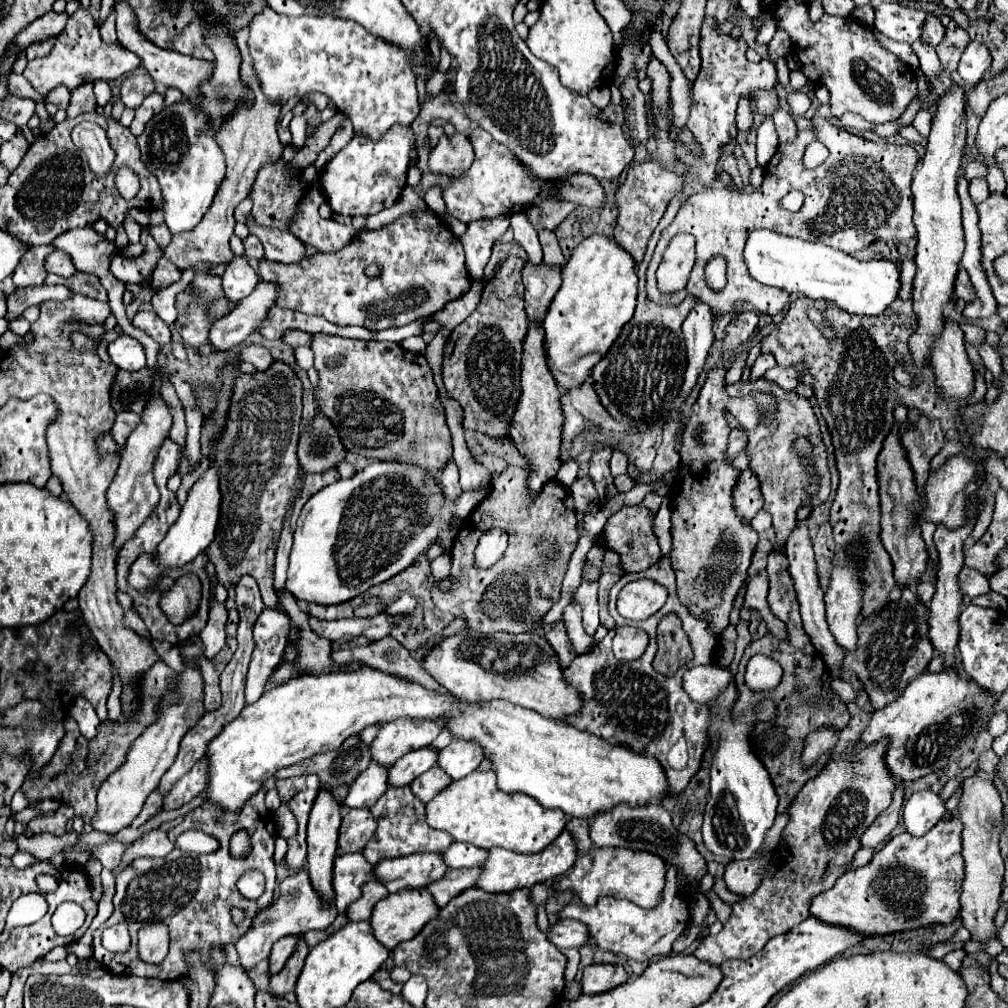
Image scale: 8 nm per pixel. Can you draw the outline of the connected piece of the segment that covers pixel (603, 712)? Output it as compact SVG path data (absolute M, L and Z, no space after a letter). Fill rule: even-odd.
M669 557L661 558L657 564L653 564L651 568L647 568L643 572L623 574L619 578L619 582L611 588L609 614L613 616L617 626L637 626L649 634L649 646L647 646L645 654L631 662L617 660L611 652L611 638L613 638L615 630L609 630L607 636L599 644L595 644L589 652L579 654L565 668L565 676L575 688L581 690L581 696L585 696L585 712L581 716L577 716L577 720L567 720L567 722L579 730L587 730L595 736L601 736L603 740L609 740L615 744L629 744L629 748L633 748L637 752L651 752L653 756L657 756L657 760L661 760L661 766L665 768L665 772L669 776L669 786L673 788L673 796L677 796L679 792L683 792L687 788L691 778L701 770L703 756L705 756L707 748L711 746L711 738L709 738L711 710L709 710L709 706L697 704L689 698L689 694L683 690L683 676L681 676L683 672L681 670L675 672L673 676L663 676L653 670L651 662L657 652L655 630L657 630L661 616L679 610L677 614L683 620L683 630L687 632L693 652L695 652L695 658L685 666L685 670L699 666L699 664L715 664L717 652L721 648L721 638L713 628L709 628L711 624L707 620L699 618L695 614L689 614L689 610L677 600L677 594L673 592L673 588L675 588L675 574L673 574ZM637 578L651 578L669 588L669 598L667 598L665 606L659 612L655 612L653 616L649 616L647 620L627 620L615 608L619 590L627 582L637 580ZM681 740L687 744L687 756L675 756L675 764L671 764L669 752Z

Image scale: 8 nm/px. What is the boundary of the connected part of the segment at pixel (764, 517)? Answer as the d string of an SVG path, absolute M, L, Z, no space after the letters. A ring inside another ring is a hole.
M761 510L753 520L751 520L751 528L755 532L765 532L767 528L771 528L771 520L769 520L769 514L765 510Z

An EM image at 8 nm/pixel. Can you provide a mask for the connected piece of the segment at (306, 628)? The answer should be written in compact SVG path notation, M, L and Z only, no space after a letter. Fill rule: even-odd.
M283 590L283 594L281 594L281 604L283 604L285 611L289 614L291 621L299 626L299 630L297 630L297 638L291 642L291 646L295 648L295 660L291 660L291 662L289 662L289 660L283 660L283 662L281 662L281 664L271 672L271 676L269 676L269 680L267 680L267 688L275 688L275 686L285 684L287 680L291 680L291 678L295 678L295 676L303 676L303 674L351 672L351 670L357 670L357 668L363 668L363 666L365 666L365 664L361 664L361 662L343 664L343 666L335 664L333 658L331 658L331 642L329 642L327 638L317 636L317 634L311 630L311 626L309 626L309 616L307 616L305 612L301 611L299 606L297 606L295 596L289 594L287 590Z

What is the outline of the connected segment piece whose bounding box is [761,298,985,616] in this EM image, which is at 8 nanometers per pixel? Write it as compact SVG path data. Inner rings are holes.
M797 298L791 302L789 312L785 314L783 322L777 324L777 328L761 340L761 354L773 354L779 366L793 366L793 362L805 364L805 374L801 376L801 384L807 384L815 392L815 400L819 404L819 410L827 422L827 428L831 432L831 440L835 446L835 460L839 470L839 488L837 496L831 506L831 526L833 536L839 548L849 548L859 538L865 544L865 566L861 572L865 598L863 598L863 616L869 616L873 608L881 608L885 604L891 588L897 584L893 578L893 564L887 558L887 552L879 540L879 484L877 484L877 472L875 472L875 460L883 448L883 440L895 426L893 410L901 404L907 408L919 408L921 414L927 414L931 418L939 418L943 430L963 426L961 410L966 406L985 402L985 382L977 376L975 392L971 398L949 402L947 406L937 406L937 392L933 378L933 368L921 370L921 378L917 376L917 370L913 368L911 354L907 348L909 336L915 332L917 318L911 308L911 300L903 302L897 298L887 310L885 316L877 318L863 318L863 316L849 316L847 312L841 312L833 304L813 302L809 298ZM815 308L823 314L827 328L835 330L837 338L827 338L821 328L817 328L809 316L807 310ZM903 364L907 372L913 378L913 386L901 386L893 372L895 366Z

